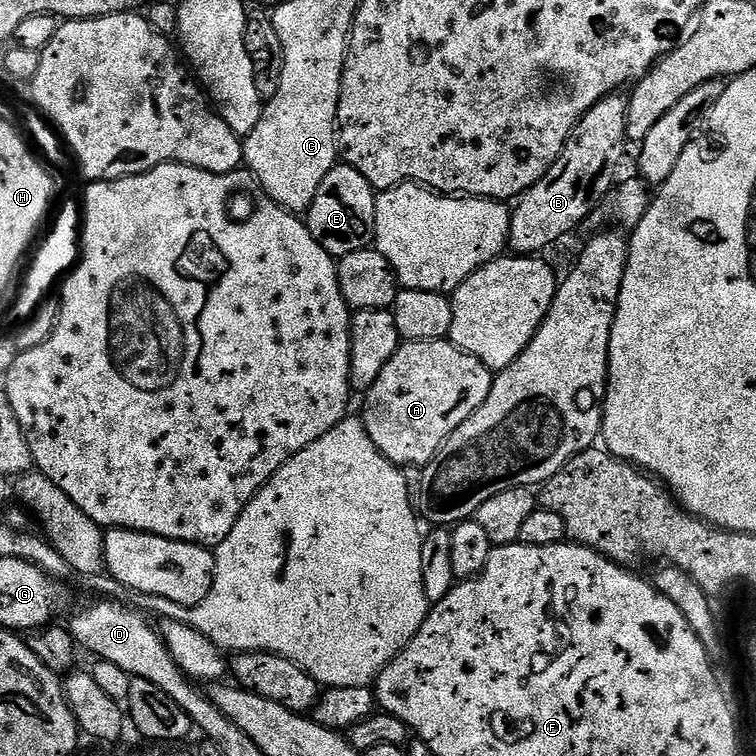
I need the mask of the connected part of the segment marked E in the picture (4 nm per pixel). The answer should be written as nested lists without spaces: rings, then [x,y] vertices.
[[[340,162],[322,178],[318,194],[306,213],[306,223],[310,234],[334,258],[354,254],[363,248],[373,247],[376,239],[376,198],[378,192],[358,170]]]

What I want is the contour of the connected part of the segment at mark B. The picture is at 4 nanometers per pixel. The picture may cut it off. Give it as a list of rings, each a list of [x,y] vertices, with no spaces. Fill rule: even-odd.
[[[613,94],[599,100],[577,122],[554,166],[550,166],[548,173],[519,197],[511,209],[508,243],[513,253],[544,254],[551,244],[570,235],[603,200],[605,203],[609,199],[617,183],[616,171],[620,168],[624,144],[628,140],[627,113],[627,99]]]

